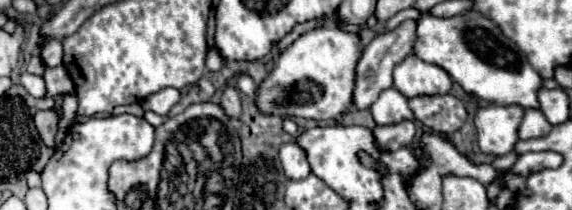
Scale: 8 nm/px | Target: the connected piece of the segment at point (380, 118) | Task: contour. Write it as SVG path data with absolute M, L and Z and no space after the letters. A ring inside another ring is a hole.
M395 88L381 92L381 96L371 106L371 114L373 114L375 124L381 124L381 126L397 124L403 120L413 120L413 112L407 106L407 98Z

